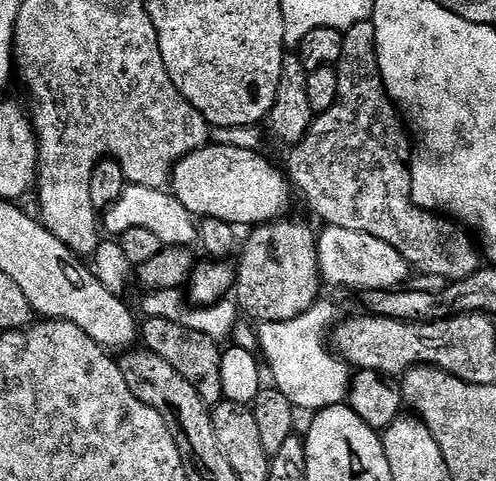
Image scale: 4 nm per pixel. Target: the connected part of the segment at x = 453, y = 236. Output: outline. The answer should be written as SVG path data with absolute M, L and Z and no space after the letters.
M370 20L345 29L344 51L340 54L336 71L336 102L326 112L317 113L308 134L289 149L288 179L297 195L299 192L306 199L307 206L323 220L323 225L360 230L364 234L372 234L372 238L388 242L388 246L396 246L396 250L400 250L403 258L410 263L411 269L418 271L419 268L426 276L439 276L442 282L468 278L468 274L472 274L480 266L480 248L470 241L471 233L459 227L453 219L436 212L425 212L423 208L416 206L416 202L412 202L412 140L382 81L376 50L376 30Z

